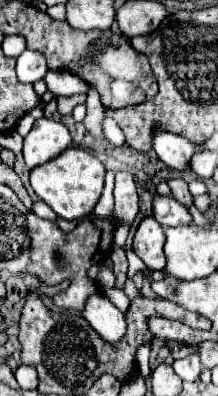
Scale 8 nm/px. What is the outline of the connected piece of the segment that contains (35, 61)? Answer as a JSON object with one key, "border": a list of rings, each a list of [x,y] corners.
{"border":[[[23,51],[17,59],[17,77],[21,83],[35,83],[39,79],[43,79],[47,73],[47,65],[45,65],[45,57],[41,57],[41,53],[33,53],[33,51]]]}

